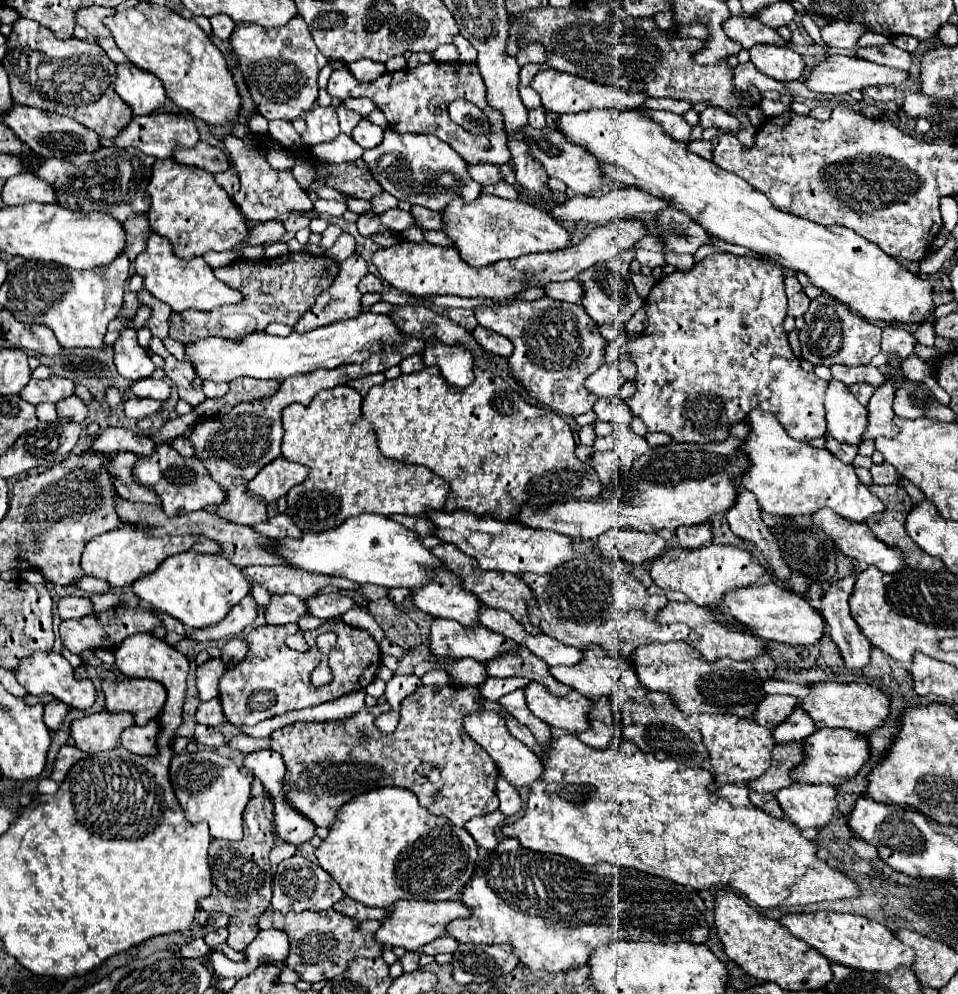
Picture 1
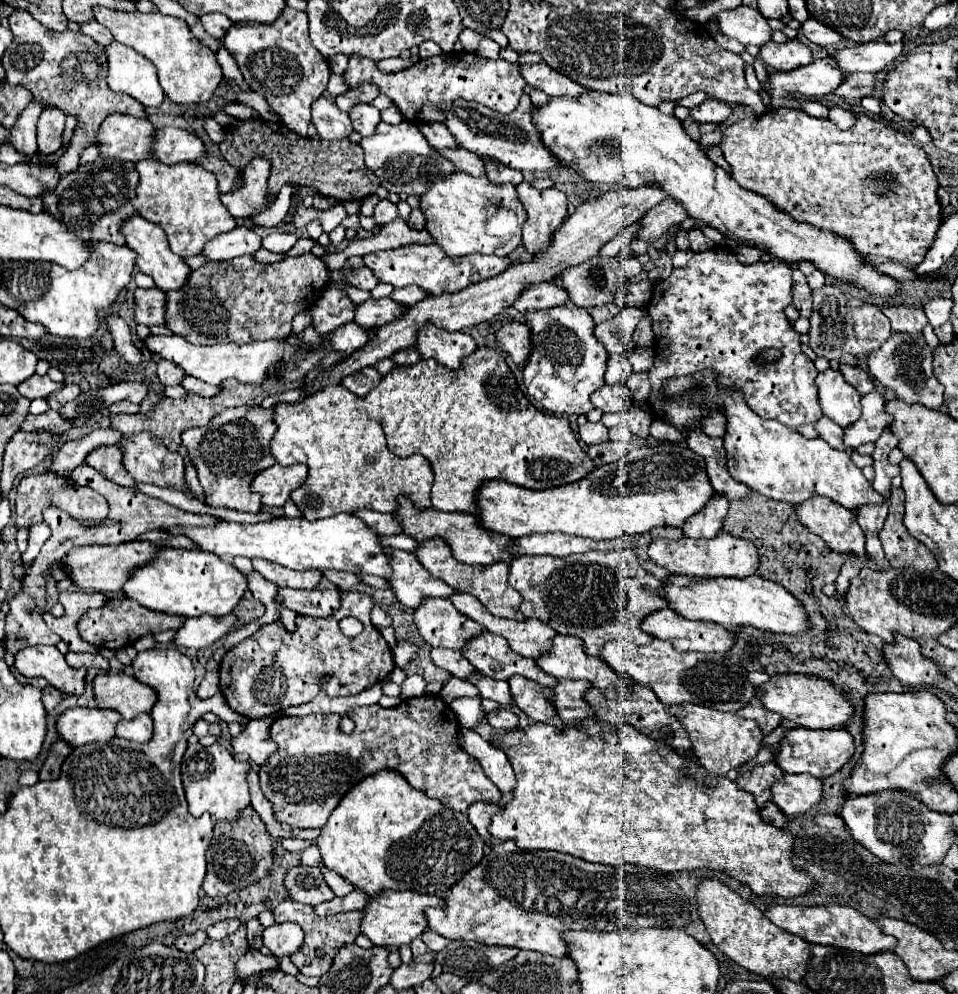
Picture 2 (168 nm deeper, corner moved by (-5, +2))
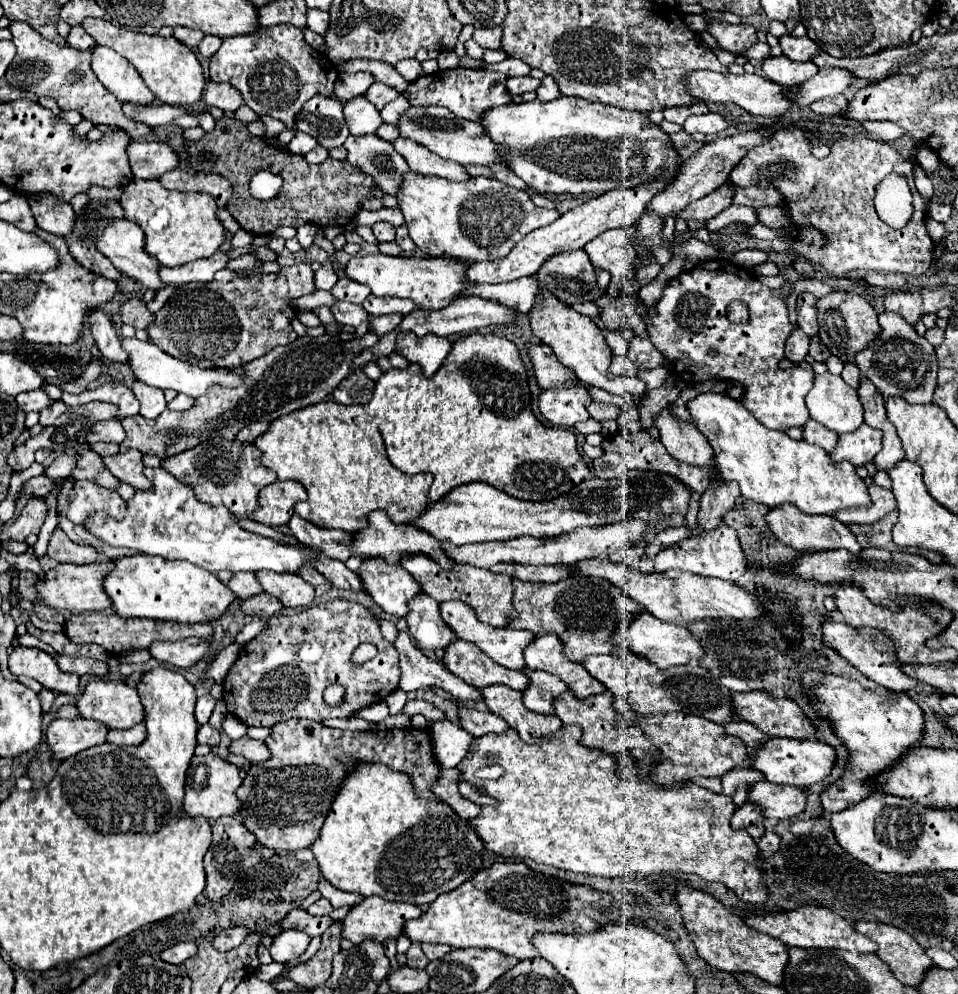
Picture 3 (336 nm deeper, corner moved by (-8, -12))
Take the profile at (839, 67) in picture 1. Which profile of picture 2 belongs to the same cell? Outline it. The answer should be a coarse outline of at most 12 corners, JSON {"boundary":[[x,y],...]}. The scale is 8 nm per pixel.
{"boundary":[[831,56],[767,72],[771,106],[791,94],[831,94],[845,74]]}

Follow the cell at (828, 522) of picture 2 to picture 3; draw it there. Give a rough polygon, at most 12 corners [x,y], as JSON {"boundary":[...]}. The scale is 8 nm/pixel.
{"boundary":[[794,504],[772,508],[776,538],[800,552],[860,546],[834,516],[804,514]]}

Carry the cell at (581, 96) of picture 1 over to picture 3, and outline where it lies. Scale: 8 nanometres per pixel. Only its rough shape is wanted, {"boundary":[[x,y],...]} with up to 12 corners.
{"boundary":[[532,76],[508,78],[508,92],[520,96],[538,90],[540,80]]}

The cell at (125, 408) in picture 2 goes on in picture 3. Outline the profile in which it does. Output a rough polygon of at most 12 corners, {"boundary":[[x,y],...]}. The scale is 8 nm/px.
{"boundary":[[118,420],[94,424],[88,432],[88,444],[116,442],[126,438]]}

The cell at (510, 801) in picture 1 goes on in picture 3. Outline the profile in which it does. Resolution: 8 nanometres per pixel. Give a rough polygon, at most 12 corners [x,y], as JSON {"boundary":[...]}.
{"boundary":[[432,722],[436,760],[456,768],[474,736],[452,722]]}

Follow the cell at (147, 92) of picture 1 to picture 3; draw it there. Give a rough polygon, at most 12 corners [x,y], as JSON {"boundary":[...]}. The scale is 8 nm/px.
{"boundary":[[112,48],[92,50],[98,80],[124,104],[156,98],[142,76]]}

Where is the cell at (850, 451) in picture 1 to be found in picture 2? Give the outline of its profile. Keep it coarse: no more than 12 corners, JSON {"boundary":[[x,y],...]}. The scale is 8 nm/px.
{"boundary":[[833,420],[815,422],[819,438],[831,448],[851,452],[843,444],[843,430]]}

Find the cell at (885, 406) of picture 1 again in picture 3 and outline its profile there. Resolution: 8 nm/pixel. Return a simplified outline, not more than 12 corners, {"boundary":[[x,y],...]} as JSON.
{"boundary":[[862,424],[840,436],[830,458],[852,466],[872,462],[882,432]]}

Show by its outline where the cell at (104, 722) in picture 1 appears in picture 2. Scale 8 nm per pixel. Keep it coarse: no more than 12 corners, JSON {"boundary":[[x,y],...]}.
{"boundary":[[75,706],[57,718],[69,746],[115,736],[119,712]]}

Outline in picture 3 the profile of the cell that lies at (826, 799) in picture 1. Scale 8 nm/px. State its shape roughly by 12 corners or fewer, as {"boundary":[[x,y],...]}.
{"boundary":[[766,780],[748,798],[766,818],[790,820],[804,812],[806,792]]}

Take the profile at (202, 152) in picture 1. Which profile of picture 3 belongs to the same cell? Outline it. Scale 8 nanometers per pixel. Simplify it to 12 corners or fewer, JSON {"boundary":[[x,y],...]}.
{"boundary":[[166,142],[128,146],[132,174],[154,180],[180,166]]}

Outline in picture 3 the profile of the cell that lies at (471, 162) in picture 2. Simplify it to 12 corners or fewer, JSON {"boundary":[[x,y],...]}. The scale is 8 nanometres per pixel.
{"boundary":[[410,138],[394,142],[412,172],[466,182],[464,166],[452,164]]}

